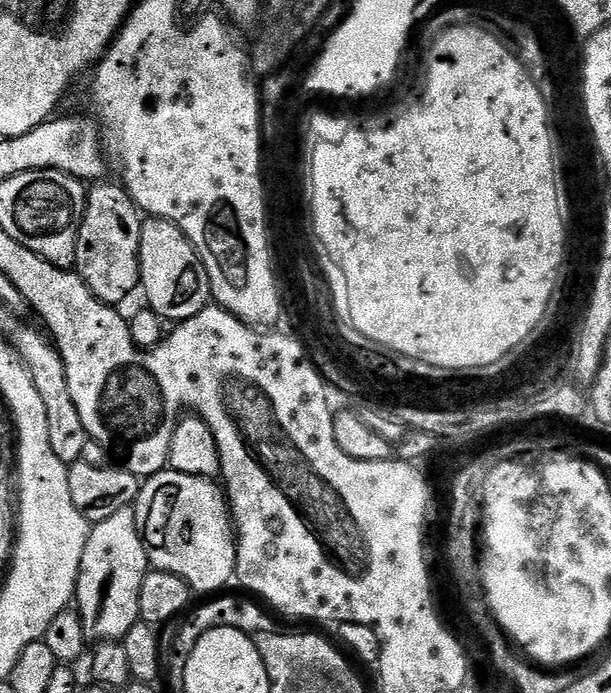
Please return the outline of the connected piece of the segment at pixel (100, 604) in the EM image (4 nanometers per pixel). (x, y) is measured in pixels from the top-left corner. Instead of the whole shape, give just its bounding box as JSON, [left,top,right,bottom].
[74,507,149,641]

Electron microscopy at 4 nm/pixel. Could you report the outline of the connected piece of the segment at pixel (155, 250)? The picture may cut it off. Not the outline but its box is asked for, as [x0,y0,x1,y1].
[139,218,212,322]

